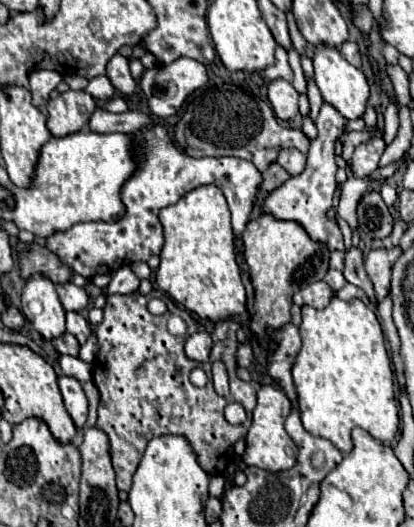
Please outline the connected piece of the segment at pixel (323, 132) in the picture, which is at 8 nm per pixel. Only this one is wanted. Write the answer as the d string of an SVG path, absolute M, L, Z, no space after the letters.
M323 103L315 125L317 125L319 137L315 141L311 141L305 171L295 177L289 177L281 187L271 191L261 203L261 213L269 213L279 221L295 221L307 231L307 235L313 241L327 245L329 251L337 251L337 249L341 251L343 249L341 229L339 229L337 221L327 217L327 211L331 209L335 187L337 187L337 183L335 183L335 173L337 173L335 141L337 141L337 137L343 135L345 117L341 117L335 107Z

